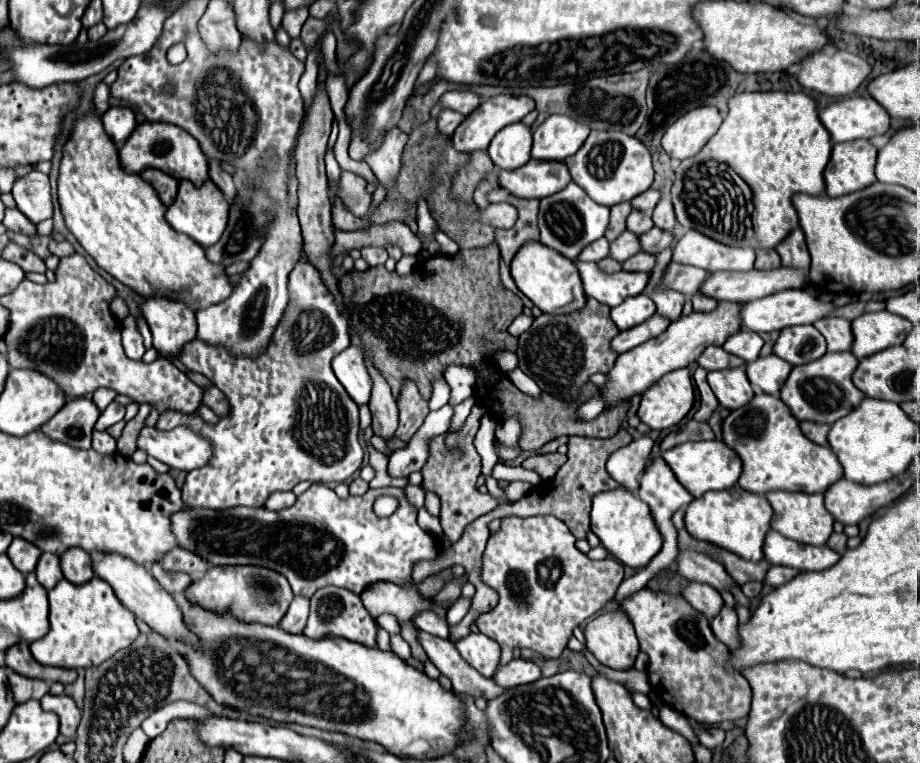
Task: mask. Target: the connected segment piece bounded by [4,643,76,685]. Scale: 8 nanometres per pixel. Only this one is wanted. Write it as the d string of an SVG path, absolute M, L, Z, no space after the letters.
M16 643L16 647L8 649L6 653L6 667L14 669L16 673L24 677L34 677L34 679L44 679L44 681L60 681L60 683L74 683L76 681L76 671L64 671L64 667L44 667L36 663L36 659L30 653L28 643Z

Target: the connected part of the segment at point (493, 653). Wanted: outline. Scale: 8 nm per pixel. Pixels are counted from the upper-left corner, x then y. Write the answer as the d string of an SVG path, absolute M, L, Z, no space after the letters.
M470 633L456 643L456 649L480 675L492 677L500 663L500 645L482 633Z

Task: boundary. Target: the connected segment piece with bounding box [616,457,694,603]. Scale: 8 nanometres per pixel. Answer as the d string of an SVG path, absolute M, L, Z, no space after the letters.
M654 457L652 463L644 469L644 473L642 473L642 477L640 477L638 497L650 505L652 515L654 515L654 521L656 521L656 525L658 525L658 529L660 529L660 533L662 533L662 537L664 537L664 545L662 545L660 553L658 553L646 567L642 567L636 575L632 575L632 577L628 577L628 579L624 579L624 581L620 583L618 593L616 593L616 601L618 601L618 603L620 603L620 599L624 599L624 595L634 595L636 591L644 589L646 583L648 583L656 573L660 573L662 569L672 567L672 563L674 563L674 559L676 559L676 553L678 553L678 547L676 547L676 529L674 529L670 517L672 517L672 513L674 513L676 509L686 507L686 505L694 499L694 497L678 483L678 479L674 477L672 469L664 463L662 457Z

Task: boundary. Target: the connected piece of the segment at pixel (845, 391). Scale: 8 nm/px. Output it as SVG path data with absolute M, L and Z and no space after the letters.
M850 351L826 353L816 361L794 367L780 391L780 397L798 421L816 421L832 425L840 417L848 415L852 409L856 409L860 405L860 399L864 399L864 393L860 393L860 389L856 389L852 383L852 373L856 365L858 359Z

